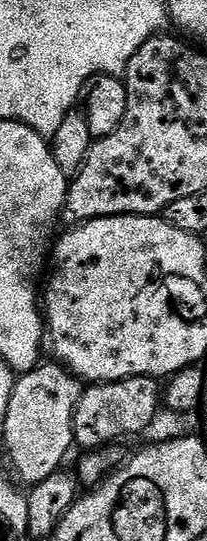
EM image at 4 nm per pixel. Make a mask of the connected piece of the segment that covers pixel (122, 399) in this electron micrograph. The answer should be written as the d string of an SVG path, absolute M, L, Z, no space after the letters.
M128 377L122 381L102 381L90 384L82 388L81 398L75 407L75 419L73 420L73 443L79 450L101 451L105 445L113 445L124 437L137 437L145 433L153 425L157 417L157 404L160 406L163 401L163 389L156 377Z

